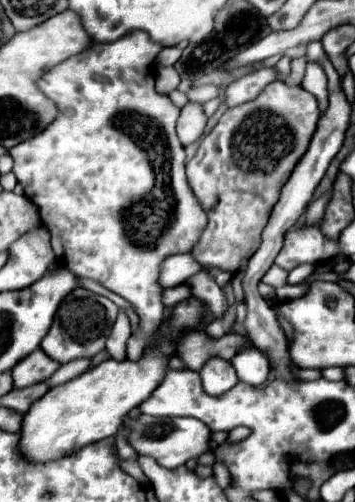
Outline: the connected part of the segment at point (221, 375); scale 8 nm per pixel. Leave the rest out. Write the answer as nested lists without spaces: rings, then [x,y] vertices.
[[[211,358],[201,370],[199,376],[203,380],[203,390],[209,396],[221,396],[227,390],[231,390],[239,378],[231,366],[231,362],[221,360],[221,358]]]

